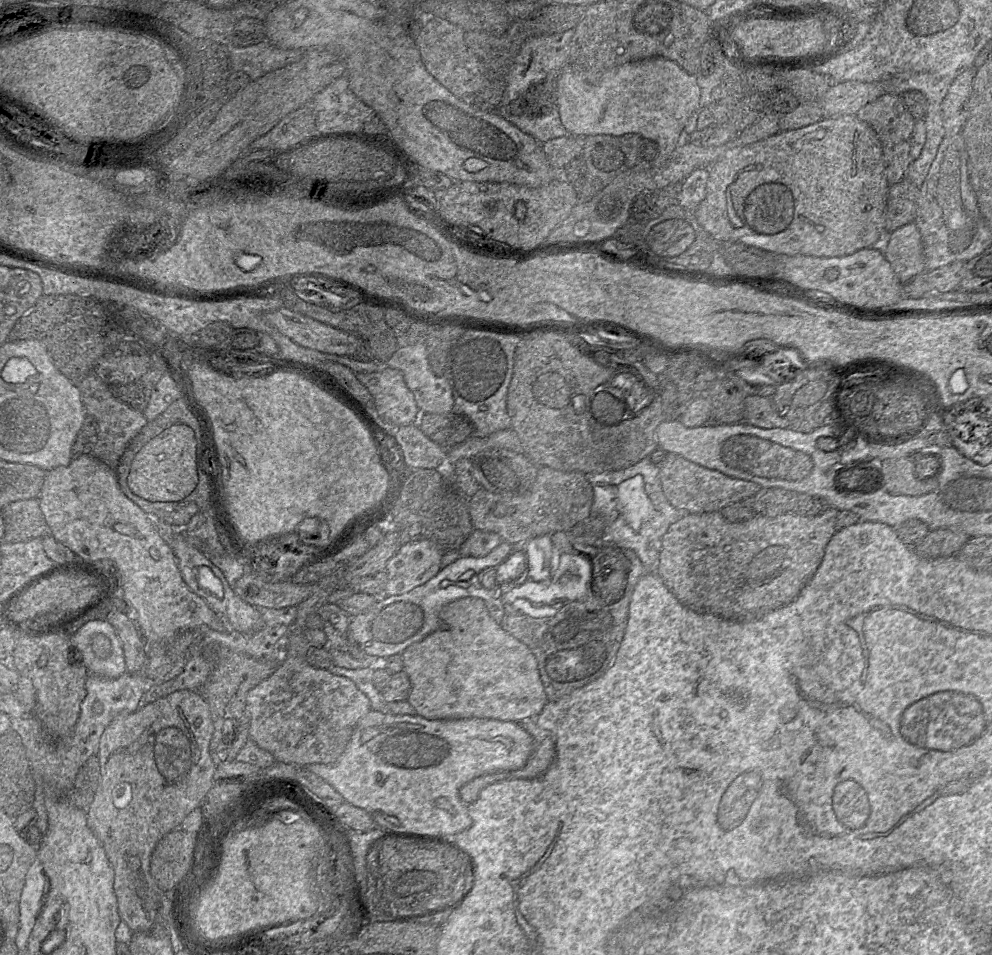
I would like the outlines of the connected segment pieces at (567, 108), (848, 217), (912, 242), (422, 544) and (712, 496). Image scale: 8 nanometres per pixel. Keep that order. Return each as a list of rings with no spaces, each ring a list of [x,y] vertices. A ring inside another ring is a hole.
[[[663,57],[632,61],[605,71],[566,68],[556,74],[556,81],[555,106],[569,135],[575,137],[640,135],[643,139],[654,141],[658,145],[658,154],[649,163],[653,167],[662,167],[666,163],[672,152],[685,138],[684,127],[688,118],[702,108],[700,107],[701,91],[696,75],[689,74],[676,62]]]
[[[841,115],[824,118],[817,123],[777,134],[747,144],[727,153],[708,167],[706,196],[694,211],[700,226],[717,242],[739,242],[772,254],[812,257],[840,257],[871,247],[886,231],[885,212],[889,190],[884,172],[884,159],[881,142],[874,129],[856,115]]]
[[[914,222],[890,234],[883,254],[901,283],[926,271],[922,238]]]
[[[418,540],[401,545],[386,564],[385,596],[407,593],[436,576],[441,570],[443,550],[431,540]]]
[[[668,453],[661,463],[661,484],[668,501],[689,513],[720,511],[723,507],[753,496],[762,487],[752,481],[733,478],[700,466],[675,453]]]

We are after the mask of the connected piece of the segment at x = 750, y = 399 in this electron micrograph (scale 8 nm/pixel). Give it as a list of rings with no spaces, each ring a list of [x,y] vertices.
[[[748,395],[744,400],[744,422],[763,429],[788,428],[790,421],[781,417],[771,398]]]

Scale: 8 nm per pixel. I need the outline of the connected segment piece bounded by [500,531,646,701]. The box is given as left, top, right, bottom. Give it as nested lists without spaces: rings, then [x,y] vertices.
[[[559,531],[553,534],[550,534],[551,540],[555,547],[563,551],[565,554],[574,554],[578,555],[581,558],[587,559],[587,554],[582,554],[582,548],[587,546],[592,546],[598,548],[598,553],[596,555],[590,555],[588,560],[588,573],[590,574],[590,582],[589,582],[589,589],[586,594],[586,601],[577,601],[569,603],[565,606],[570,606],[572,608],[577,608],[574,612],[564,612],[564,607],[561,608],[559,612],[557,612],[554,616],[544,617],[544,618],[532,618],[527,615],[511,615],[510,613],[505,611],[505,614],[501,620],[500,626],[510,635],[524,643],[530,651],[535,655],[537,662],[538,662],[538,669],[540,673],[540,678],[542,680],[548,701],[558,700],[574,690],[581,688],[582,686],[588,684],[589,682],[599,678],[602,676],[614,663],[616,654],[618,649],[621,645],[623,640],[625,630],[627,627],[628,617],[629,617],[629,606],[631,597],[634,591],[634,588],[641,577],[646,573],[642,562],[640,561],[639,557],[636,553],[630,549],[623,548],[618,546],[614,542],[608,539],[602,538],[603,535],[583,535],[583,536],[572,536],[570,531]]]

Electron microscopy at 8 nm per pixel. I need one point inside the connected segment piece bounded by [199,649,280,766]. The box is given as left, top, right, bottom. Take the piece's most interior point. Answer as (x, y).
(234, 674)

